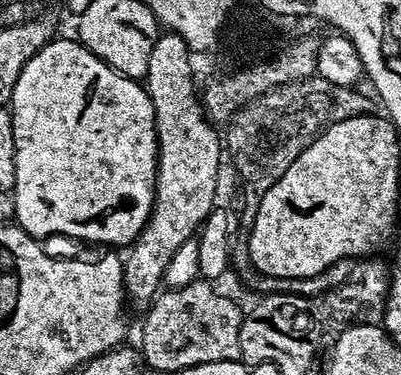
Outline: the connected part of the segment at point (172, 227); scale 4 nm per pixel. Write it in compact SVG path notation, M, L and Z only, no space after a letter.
M163 32L156 39L156 47L152 47L152 56L148 59L148 71L144 78L146 94L152 99L158 132L158 188L154 199L154 212L150 214L146 226L127 252L131 253L125 254L122 266L129 304L134 304L139 311L145 310L163 288L166 268L168 263L172 263L172 255L176 255L181 244L192 240L215 208L213 200L216 194L216 173L222 162L222 150L217 146L216 131L212 131L193 87L190 51L179 33Z

